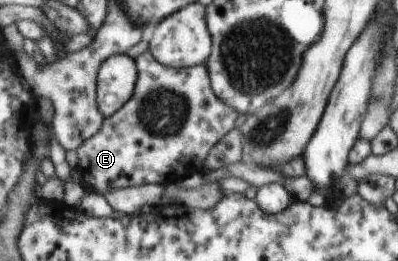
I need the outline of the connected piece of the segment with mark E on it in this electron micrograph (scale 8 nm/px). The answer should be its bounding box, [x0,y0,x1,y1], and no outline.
[75,51,238,194]

